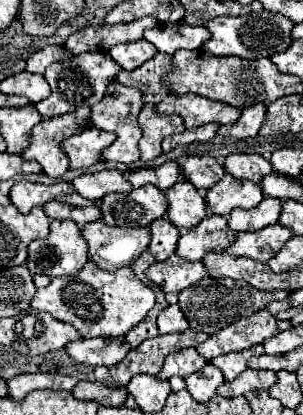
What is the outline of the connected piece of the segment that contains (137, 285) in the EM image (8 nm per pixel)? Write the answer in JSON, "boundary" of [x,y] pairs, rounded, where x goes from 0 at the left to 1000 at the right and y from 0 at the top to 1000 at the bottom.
{"boundary":[[[294,627],[261,651],[261,665],[175,670],[155,694],[122,699],[102,737],[116,747],[162,752],[201,776],[248,786],[274,814],[366,814],[413,810],[439,786],[452,786],[512,737],[512,708],[446,665],[426,641],[380,655],[347,655]]]}

